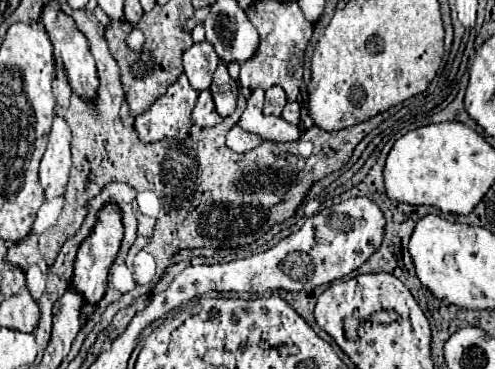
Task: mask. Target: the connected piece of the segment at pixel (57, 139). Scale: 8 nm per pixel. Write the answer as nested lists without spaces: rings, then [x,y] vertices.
[[[55,117],[49,133],[49,143],[39,169],[39,179],[45,189],[45,199],[61,197],[65,193],[65,185],[71,169],[69,143],[71,143],[69,125],[65,123],[65,119]]]

